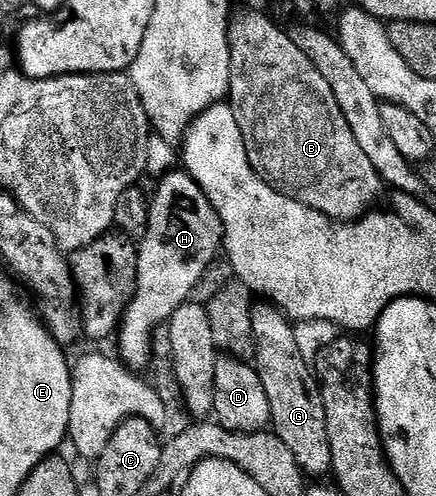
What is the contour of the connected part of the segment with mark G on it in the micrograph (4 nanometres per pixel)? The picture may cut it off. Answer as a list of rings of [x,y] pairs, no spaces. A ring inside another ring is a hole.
[[[258,302],[252,310],[252,334],[255,351],[252,363],[264,386],[264,394],[268,394],[270,424],[274,435],[284,442],[284,446],[288,446],[288,450],[292,450],[307,477],[329,477],[332,446],[328,446],[328,418],[324,414],[322,385],[312,365],[304,362],[300,346],[296,346],[294,324],[276,305]]]

